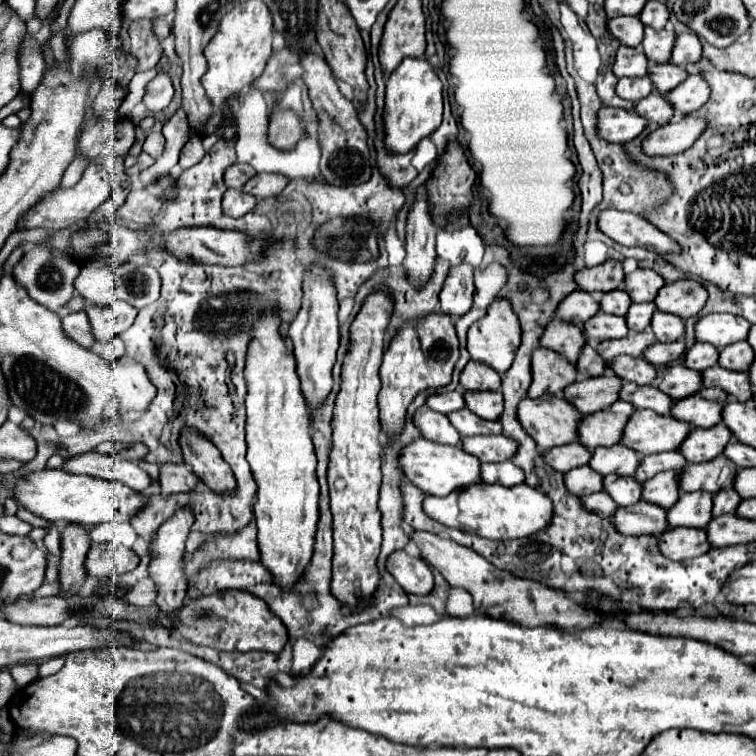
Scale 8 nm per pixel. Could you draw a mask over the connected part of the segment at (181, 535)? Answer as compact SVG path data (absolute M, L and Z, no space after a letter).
M181 506L175 510L175 514L159 526L153 542L151 542L151 562L149 562L149 576L157 584L157 604L165 614L175 614L183 602L187 602L187 580L185 580L185 540L191 532L191 526L195 522L193 508Z

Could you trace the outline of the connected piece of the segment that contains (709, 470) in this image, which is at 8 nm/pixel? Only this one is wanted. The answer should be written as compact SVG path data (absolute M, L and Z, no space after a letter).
M719 456L703 464L685 464L677 474L677 484L681 492L711 492L717 494L723 488L731 488L731 478L735 478L735 466L727 458Z

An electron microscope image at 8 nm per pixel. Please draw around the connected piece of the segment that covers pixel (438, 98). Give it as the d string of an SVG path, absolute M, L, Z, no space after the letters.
M405 58L399 68L391 72L385 88L383 110L383 144L389 154L407 154L419 140L427 138L439 128L443 114L443 90L435 68L425 58Z

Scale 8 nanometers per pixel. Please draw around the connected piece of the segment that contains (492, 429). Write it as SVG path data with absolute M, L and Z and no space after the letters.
M461 408L455 410L451 414L447 414L449 422L459 430L461 436L475 436L475 434L501 434L501 426L499 422L491 422L491 420L483 420L475 414L471 414L471 410Z

